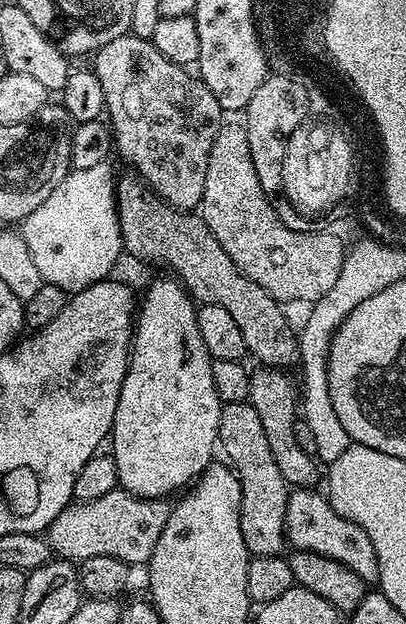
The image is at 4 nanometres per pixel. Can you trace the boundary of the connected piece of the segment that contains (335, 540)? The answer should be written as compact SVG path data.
M294 488L287 496L286 505L286 535L288 544L298 551L317 552L331 560L344 563L361 577L363 583L375 585L379 582L380 565L377 563L377 553L369 535L363 527L351 519L336 513L330 500L318 490L312 488Z

